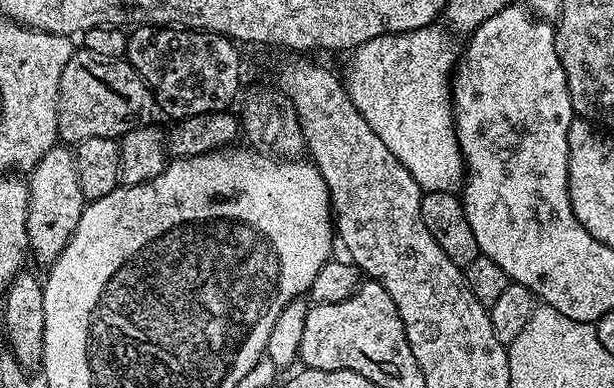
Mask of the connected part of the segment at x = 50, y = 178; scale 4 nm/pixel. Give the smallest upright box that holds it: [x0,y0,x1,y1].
[28,144,88,267]

